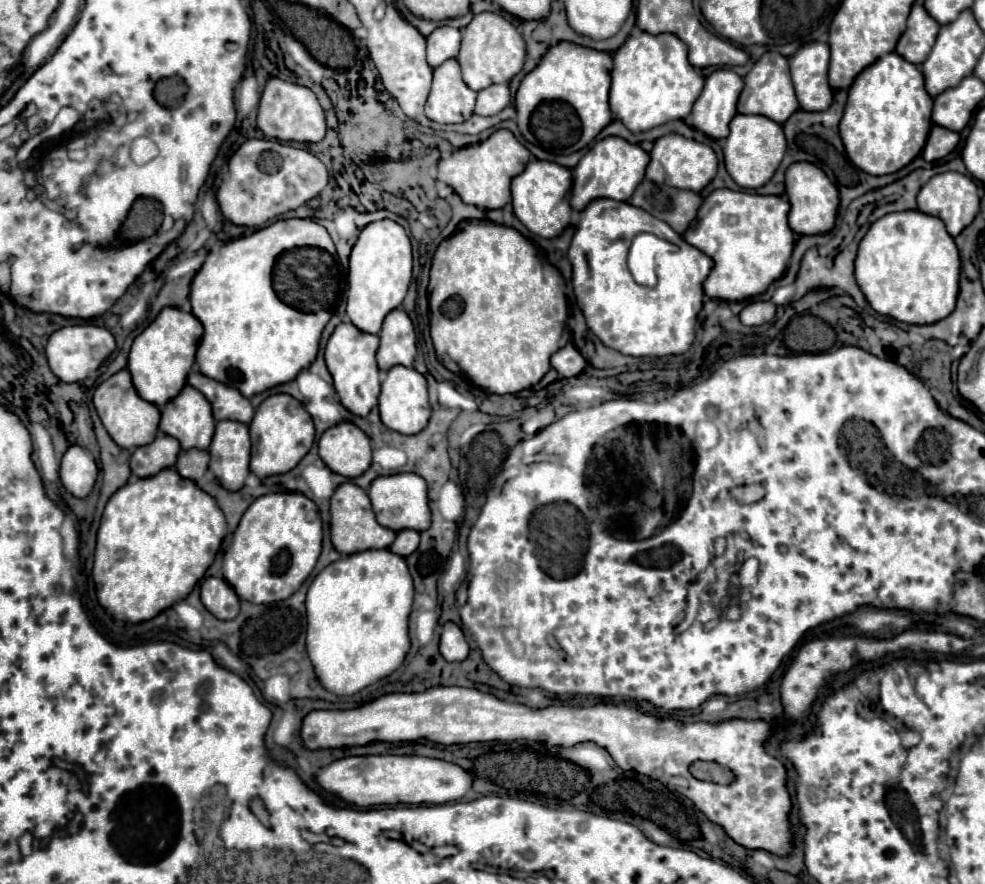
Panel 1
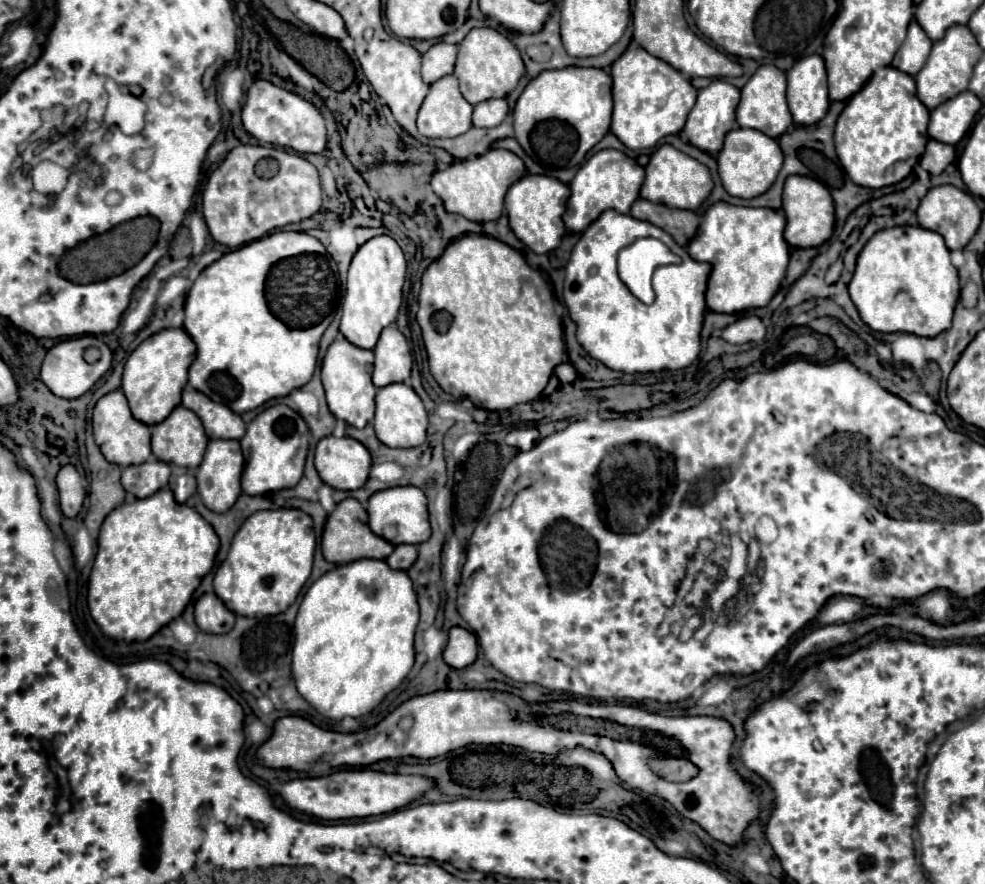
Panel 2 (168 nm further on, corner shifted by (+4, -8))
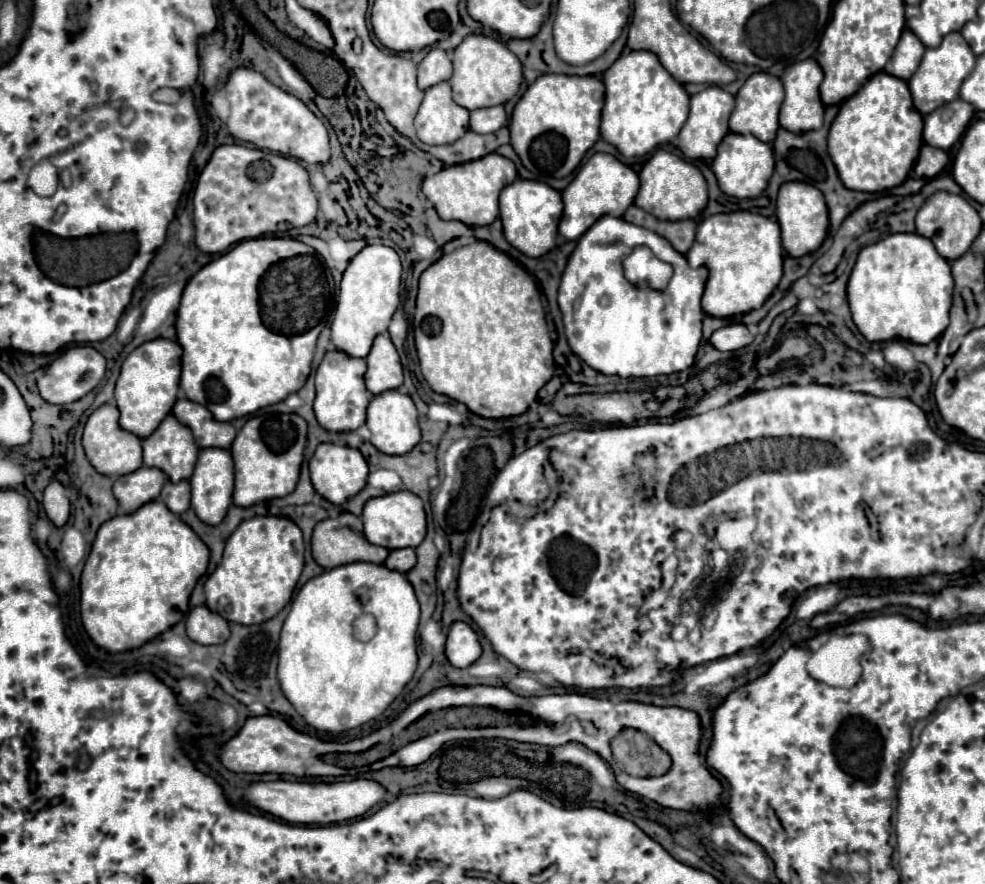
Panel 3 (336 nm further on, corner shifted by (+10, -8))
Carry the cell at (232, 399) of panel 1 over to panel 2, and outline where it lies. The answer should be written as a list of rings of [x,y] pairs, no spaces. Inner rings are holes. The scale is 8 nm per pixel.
[[[191,387],[183,391],[183,407],[201,419],[209,439],[241,439],[245,435],[245,423],[237,413],[223,407],[223,403],[213,403]]]

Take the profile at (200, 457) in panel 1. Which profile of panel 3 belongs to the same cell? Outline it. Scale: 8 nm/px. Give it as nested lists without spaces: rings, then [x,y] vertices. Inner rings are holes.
[[[183,479],[179,483],[173,483],[173,481],[167,481],[159,499],[175,513],[175,515],[181,515],[183,511],[189,509],[189,481]]]

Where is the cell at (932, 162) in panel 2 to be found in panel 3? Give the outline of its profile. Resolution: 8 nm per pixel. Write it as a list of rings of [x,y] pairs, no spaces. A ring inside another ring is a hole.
[[[923,145],[921,155],[915,163],[915,175],[921,179],[933,179],[945,169],[947,163],[949,163],[949,155],[943,149]]]

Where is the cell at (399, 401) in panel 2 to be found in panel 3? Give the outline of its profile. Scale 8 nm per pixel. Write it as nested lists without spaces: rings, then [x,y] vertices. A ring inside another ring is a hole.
[[[385,391],[385,395],[375,395],[367,407],[367,427],[371,431],[371,443],[387,455],[405,455],[421,441],[421,431],[417,423],[417,407],[413,399],[399,391]]]

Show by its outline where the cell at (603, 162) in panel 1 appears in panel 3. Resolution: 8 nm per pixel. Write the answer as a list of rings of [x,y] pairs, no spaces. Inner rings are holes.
[[[595,153],[575,175],[575,179],[561,191],[563,195],[563,217],[559,223],[559,233],[575,241],[579,239],[601,215],[623,217],[627,207],[633,203],[639,191],[639,177],[637,173],[621,163],[615,155],[609,153]]]

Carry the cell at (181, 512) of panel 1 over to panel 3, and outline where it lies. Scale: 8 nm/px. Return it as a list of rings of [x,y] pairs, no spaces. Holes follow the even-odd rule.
[[[159,499],[141,505],[133,513],[115,515],[105,521],[93,541],[91,553],[81,575],[81,621],[89,637],[103,649],[121,653],[141,647],[163,631],[171,629],[189,609],[189,595],[197,579],[207,571],[209,547],[199,535],[173,515]]]

